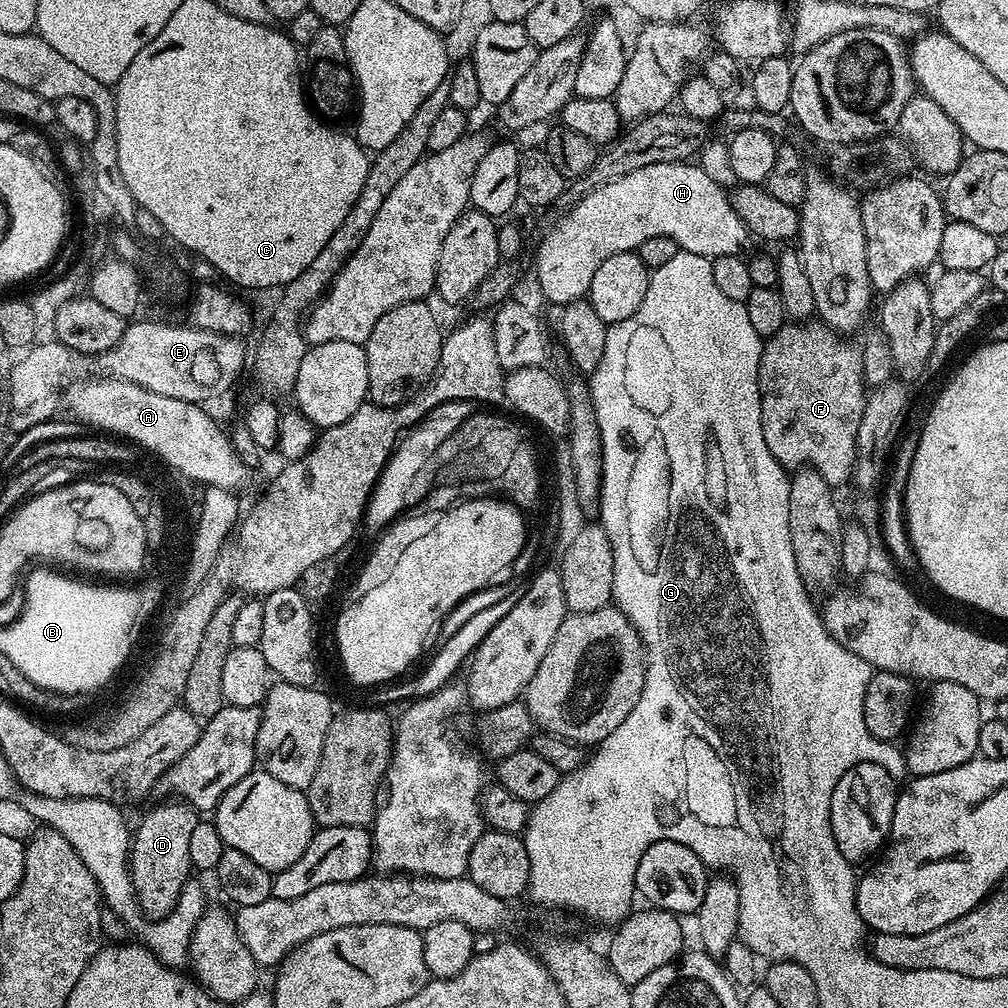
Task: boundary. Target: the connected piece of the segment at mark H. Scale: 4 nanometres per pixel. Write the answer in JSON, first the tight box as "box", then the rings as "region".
{"box":[534,163,750,306],"region":[[[699,163],[647,165],[612,180],[608,185],[586,194],[576,206],[559,217],[560,221],[540,240],[534,253],[534,273],[540,292],[555,306],[563,306],[587,297],[594,273],[606,258],[639,249],[646,238],[670,238],[681,252],[715,258],[741,255],[750,241],[748,227],[738,218],[729,193],[700,168]]]}

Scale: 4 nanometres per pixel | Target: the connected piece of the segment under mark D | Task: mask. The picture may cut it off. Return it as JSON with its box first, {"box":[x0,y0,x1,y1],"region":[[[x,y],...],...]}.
{"box":[130,799,198,920],"region":[[[169,799],[169,804],[156,804],[140,820],[140,825],[135,825],[134,835],[130,840],[130,867],[132,881],[136,891],[136,900],[140,903],[141,910],[149,920],[166,918],[174,910],[182,890],[190,883],[190,874],[194,869],[190,862],[190,834],[198,822],[197,809],[191,804],[185,804],[179,799]]]}

